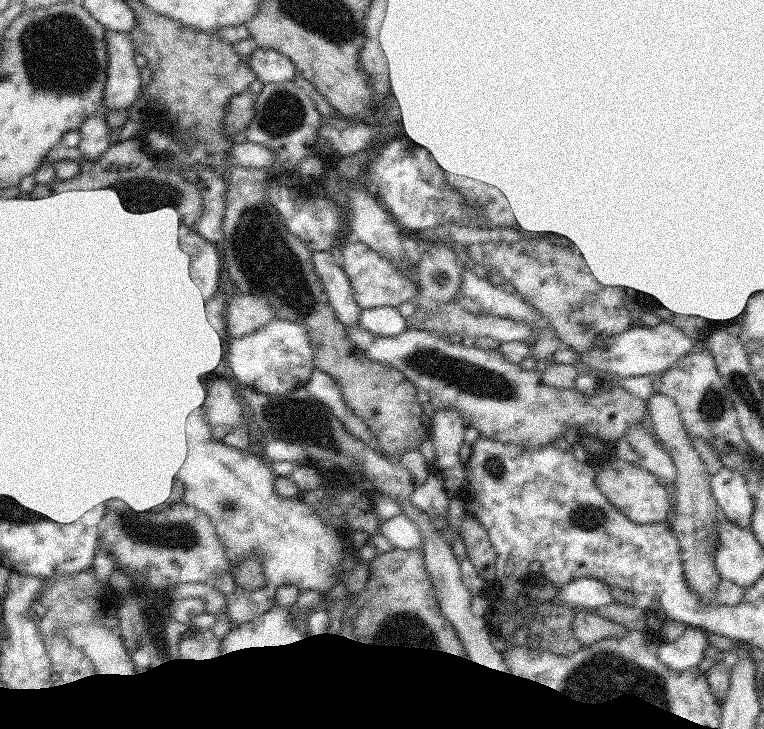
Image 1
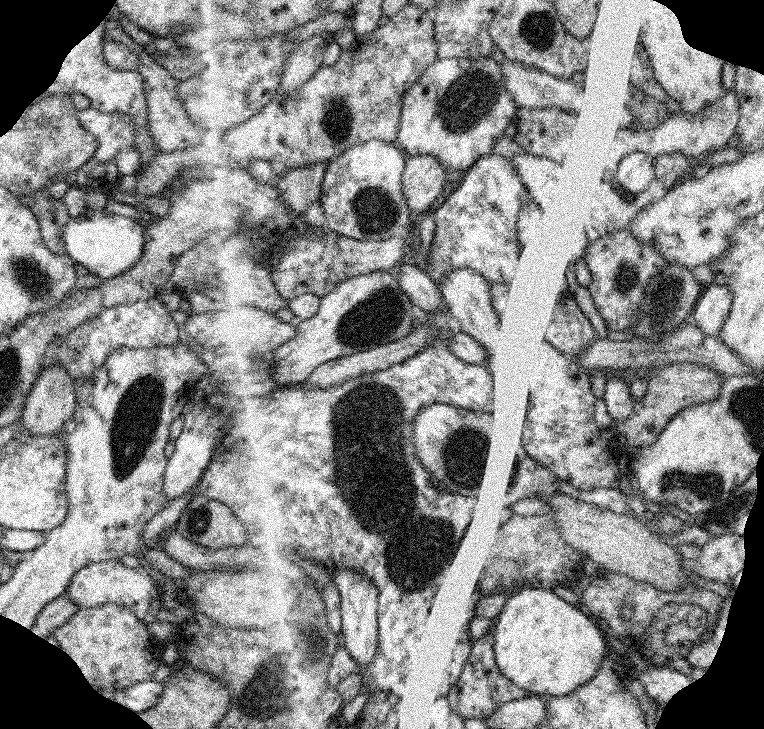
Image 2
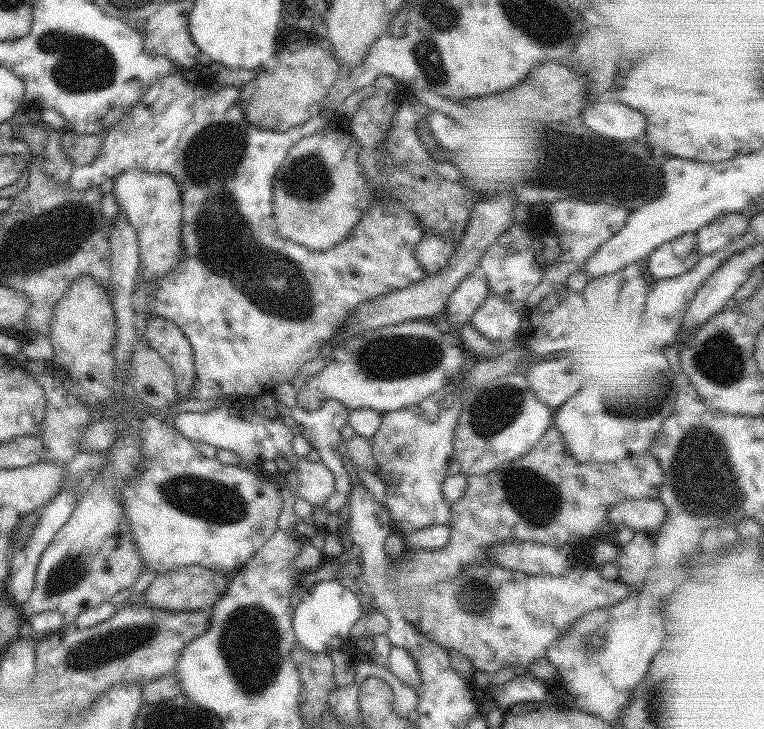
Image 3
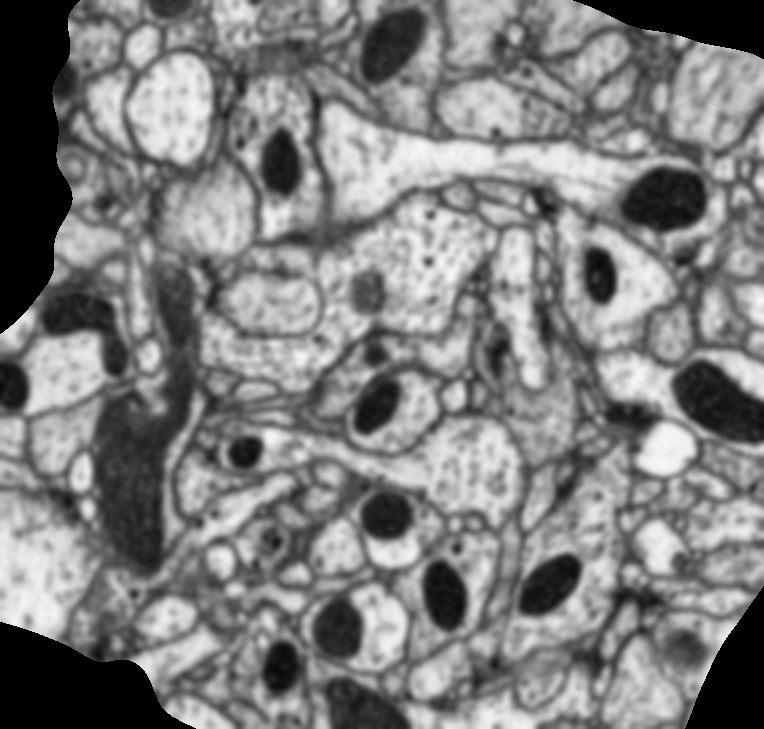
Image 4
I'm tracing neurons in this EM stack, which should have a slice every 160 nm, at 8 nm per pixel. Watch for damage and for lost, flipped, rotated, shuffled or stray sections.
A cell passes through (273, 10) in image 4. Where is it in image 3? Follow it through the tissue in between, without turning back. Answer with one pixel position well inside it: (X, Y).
(83, 150)

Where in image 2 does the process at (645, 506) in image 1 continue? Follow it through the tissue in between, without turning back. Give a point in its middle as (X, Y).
(53, 398)

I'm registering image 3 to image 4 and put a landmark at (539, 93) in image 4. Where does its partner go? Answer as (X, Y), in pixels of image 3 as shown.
(56, 379)

